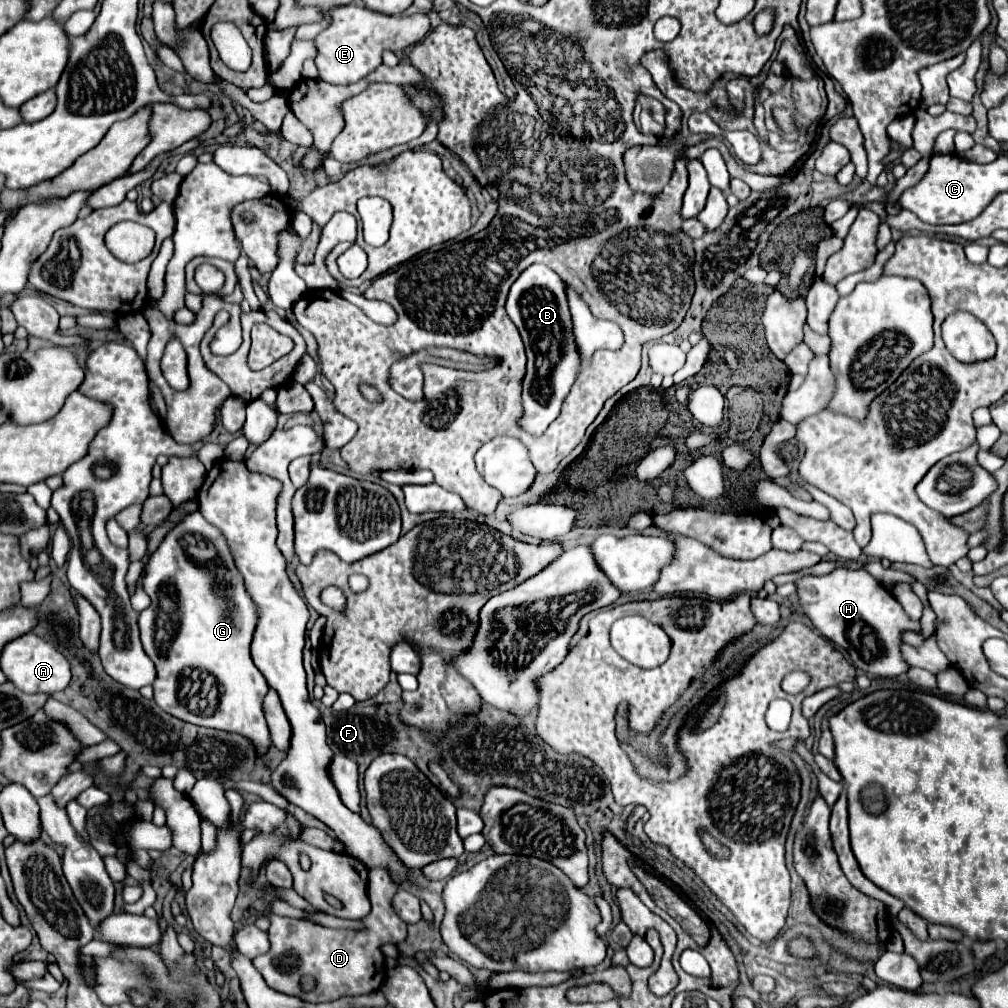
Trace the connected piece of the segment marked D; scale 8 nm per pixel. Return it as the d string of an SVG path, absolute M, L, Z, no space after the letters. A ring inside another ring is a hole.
M370 869L370 901L372 911L364 919L366 931L348 931L348 929L328 929L310 921L288 919L280 915L270 915L270 939L272 949L266 955L252 959L252 965L264 977L268 987L286 993L298 995L308 1003L324 1003L336 1001L344 995L366 995L378 991L384 981L384 955L380 951L382 943L396 943L406 939L406 923L394 915L394 907L390 907L390 899L394 891L398 891L398 883L394 877L382 869ZM312 975L316 977L318 985L314 991L304 993L300 989L300 977Z

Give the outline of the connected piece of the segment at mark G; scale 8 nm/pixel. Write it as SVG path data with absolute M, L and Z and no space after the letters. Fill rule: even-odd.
M198 511L188 515L150 555L142 579L142 589L152 601L150 607L140 613L138 625L144 651L156 667L156 681L152 685L154 701L166 713L186 723L240 733L254 741L258 753L266 753L270 735L262 713L262 699L268 693L268 683L250 657L250 643L258 623L258 607L254 607L244 587L244 579L234 567L226 537L218 531L218 527L206 523ZM186 533L202 535L213 543L220 564L198 567L192 563L180 545ZM219 567L232 571L230 594L215 584L214 570ZM226 599L234 603L234 611L226 611ZM186 667L190 667L192 679L186 679L180 691L178 677Z

